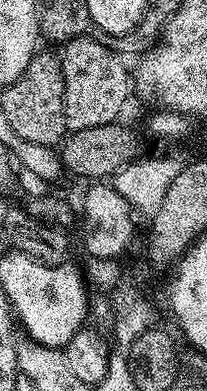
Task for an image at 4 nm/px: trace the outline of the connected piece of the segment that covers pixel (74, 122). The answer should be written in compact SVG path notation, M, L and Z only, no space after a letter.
M75 36L67 41L63 48L60 65L64 79L64 101L66 102L66 122L69 133L119 121L122 116L120 111L123 110L124 103L128 100L128 88L130 92L130 68L124 65L125 57L102 42L91 40L88 36Z

